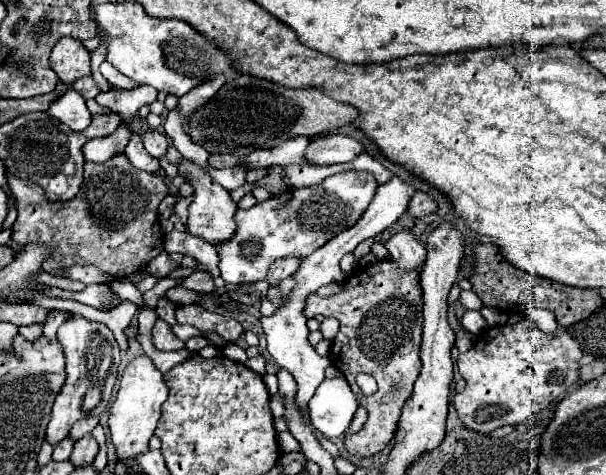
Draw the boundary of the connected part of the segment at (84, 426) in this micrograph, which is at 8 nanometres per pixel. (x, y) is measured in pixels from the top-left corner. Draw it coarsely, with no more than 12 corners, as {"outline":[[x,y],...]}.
{"outline":[[85,416],[73,424],[69,436],[73,440],[89,434],[97,424],[97,416]]}

